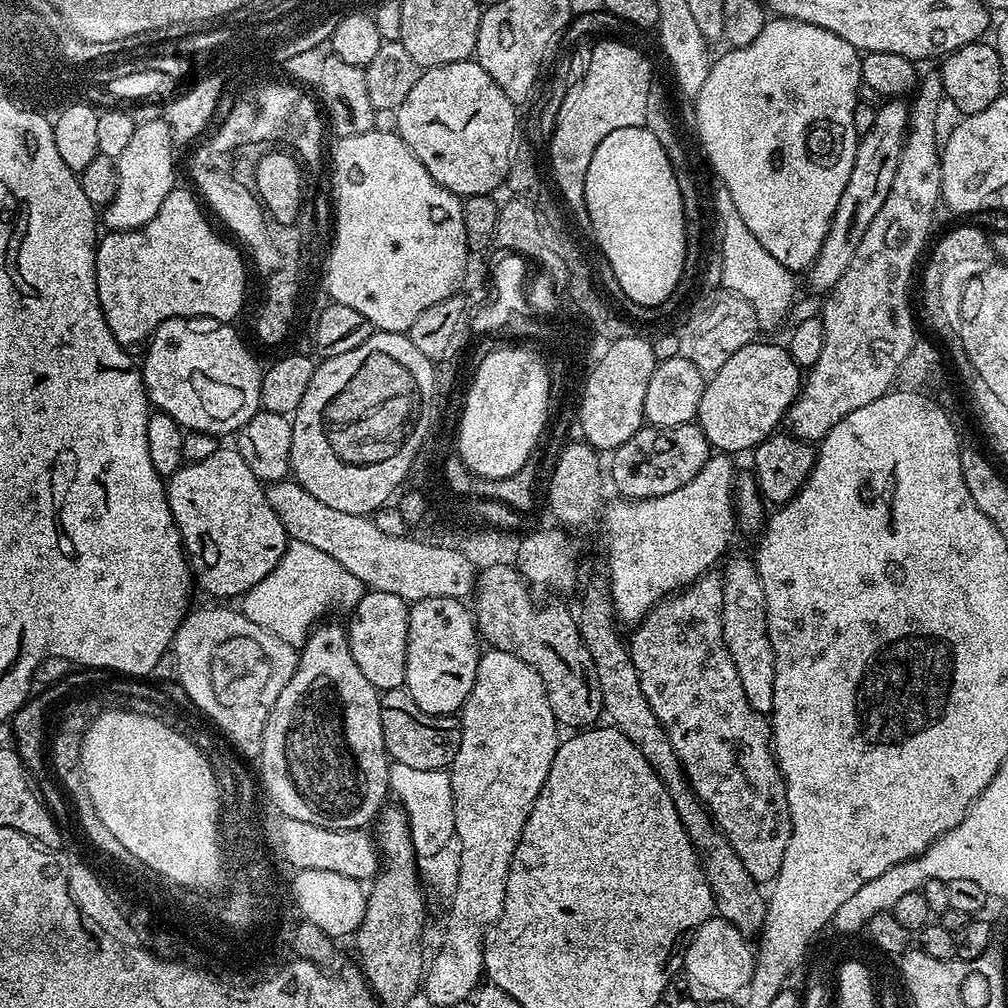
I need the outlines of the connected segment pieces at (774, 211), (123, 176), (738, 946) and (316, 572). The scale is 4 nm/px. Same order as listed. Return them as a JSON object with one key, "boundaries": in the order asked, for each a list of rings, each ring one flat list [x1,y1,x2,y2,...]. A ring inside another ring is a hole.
{"boundaries":[[[772,18,761,23,758,38,741,48,729,47,720,57,713,59,709,66,706,82,699,90,696,105,696,136,704,147,704,156,710,167,716,171,719,183,730,192,730,198,742,214,742,222,746,222,746,230,782,262,794,274,803,273,811,268,822,250,822,242,830,230,830,222,834,218,834,210,838,210,838,198,842,198,842,190,846,190,846,182,850,182,850,170,854,170,854,154,858,143,858,133,854,130,854,110,858,103,856,91,862,88,861,53,856,51,846,38,838,38,838,34,830,34,830,30,822,30,822,26,810,26,810,22]],[[141,119,137,123,134,138,130,138,126,150,122,150,122,154,115,157,116,196,112,199,112,203,103,209,102,224,103,227,105,224,105,229,114,232,130,232,134,228,143,228,146,222,150,222,150,218,154,218,154,214,158,214,162,202,178,184,176,168,172,165,172,151,174,151,174,145,164,119,144,121]],[[713,915,711,920,702,922,702,926,691,933,687,944,683,949,683,952,685,951,685,974,683,973,683,975,697,989,699,989,698,987,705,988,708,991,705,993,716,998,733,998,732,996,736,995,739,997,747,989,750,978,756,969,754,948,753,945,748,945,751,944,749,937,743,936,730,922,726,922,718,915]],[[289,540,278,566,258,582,242,597,242,611,250,622,258,622,262,630,270,630,282,642,293,646,303,645,309,632,317,627,320,615,331,604,341,604,345,610,356,607,357,602,365,594,364,583,350,570,346,570,330,554,322,554,314,546,306,546,306,542]]]}

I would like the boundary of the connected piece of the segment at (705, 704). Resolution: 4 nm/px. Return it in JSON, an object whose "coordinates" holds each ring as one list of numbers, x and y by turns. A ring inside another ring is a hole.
{"coordinates":[[702,575,693,584,661,600,644,615,643,620,631,629,632,640,627,641,628,653,632,656,634,670,638,670,642,694,646,694,646,702,650,702,650,710,654,710,658,722,664,724,696,797,724,831,730,846,734,846,738,858,742,858,742,866,746,866,758,882,771,882,782,866,782,854,786,854,792,833,786,786,780,767,776,765,769,717,754,710,746,700,730,650,723,640,722,616,721,577]]}

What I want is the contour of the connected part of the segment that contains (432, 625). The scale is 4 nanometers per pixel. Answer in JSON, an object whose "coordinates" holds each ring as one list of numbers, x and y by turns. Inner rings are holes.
{"coordinates":[[426,598,408,609,408,645,406,646,406,678,409,696,426,710,426,714,450,716,459,713,474,686,482,644,476,622,463,599]]}

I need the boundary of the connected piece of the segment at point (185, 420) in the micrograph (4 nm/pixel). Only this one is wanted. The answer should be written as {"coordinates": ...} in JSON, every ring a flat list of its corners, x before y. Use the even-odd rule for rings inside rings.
{"coordinates":[[183,319,164,320,156,327,147,341,142,360,144,390,148,393,148,403,155,411,170,414,174,422,189,432,205,432,217,438,239,432,241,426,250,422,250,418,260,407,260,377,262,364,252,357,244,340,232,329,232,326,208,326,205,332,191,332]]}

